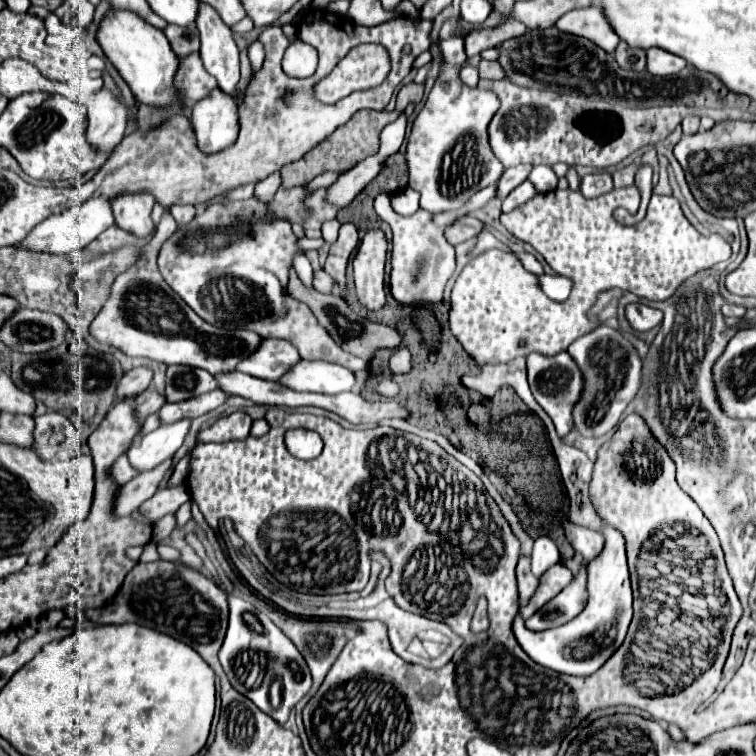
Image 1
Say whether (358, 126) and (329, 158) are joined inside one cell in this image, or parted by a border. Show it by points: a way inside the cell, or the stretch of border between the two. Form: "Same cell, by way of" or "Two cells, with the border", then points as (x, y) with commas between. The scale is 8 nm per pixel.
Same cell, by way of (342, 140)

